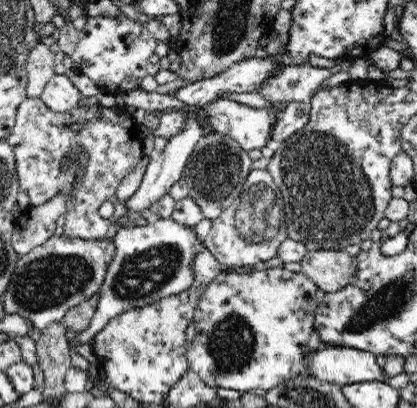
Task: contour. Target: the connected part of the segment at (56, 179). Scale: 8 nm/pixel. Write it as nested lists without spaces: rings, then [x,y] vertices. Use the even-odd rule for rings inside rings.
[[[27,98],[20,104],[17,110],[15,126],[12,133],[5,139],[8,144],[12,145],[15,154],[15,167],[19,178],[19,190],[26,192],[30,197],[31,204],[34,206],[44,205],[50,198],[53,198],[59,191],[62,191],[68,198],[74,175],[76,172],[76,164],[72,165],[69,170],[62,172],[60,169],[60,160],[64,158],[64,153],[68,150],[75,150],[78,146],[84,146],[88,152],[88,164],[86,172],[82,178],[77,180],[76,198],[68,199],[68,211],[65,212],[65,224],[63,226],[63,234],[70,238],[81,239],[106,239],[106,233],[110,224],[114,223],[121,216],[128,216],[128,220],[134,220],[140,216],[133,216],[118,198],[118,186],[125,176],[134,172],[136,165],[142,160],[144,151],[142,151],[143,139],[146,135],[143,132],[144,126],[138,123],[133,114],[128,111],[126,106],[106,108],[101,105],[86,108],[86,106],[77,106],[70,109],[64,114],[56,114],[46,107],[41,98]],[[104,202],[114,205],[114,213],[109,218],[102,218],[98,210]]]

